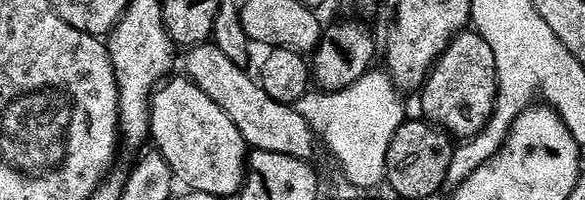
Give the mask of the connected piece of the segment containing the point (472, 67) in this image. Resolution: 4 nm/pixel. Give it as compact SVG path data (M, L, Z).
M464 29L457 32L449 41L449 45L439 54L435 64L431 66L429 83L435 88L431 92L427 92L427 89L420 90L417 95L419 107L425 113L423 115L434 126L442 128L456 140L466 141L470 139L486 125L487 118L491 116L491 110L495 104L497 81L495 80L495 66L493 65L493 49L489 49L485 37L481 37L479 32L474 29Z

